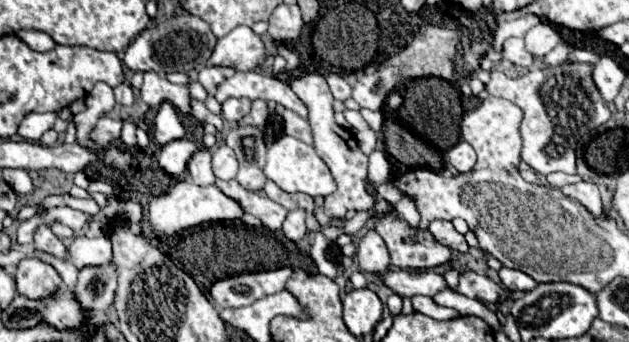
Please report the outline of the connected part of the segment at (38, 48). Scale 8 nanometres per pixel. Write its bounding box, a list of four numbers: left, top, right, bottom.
[17,30,55,52]

